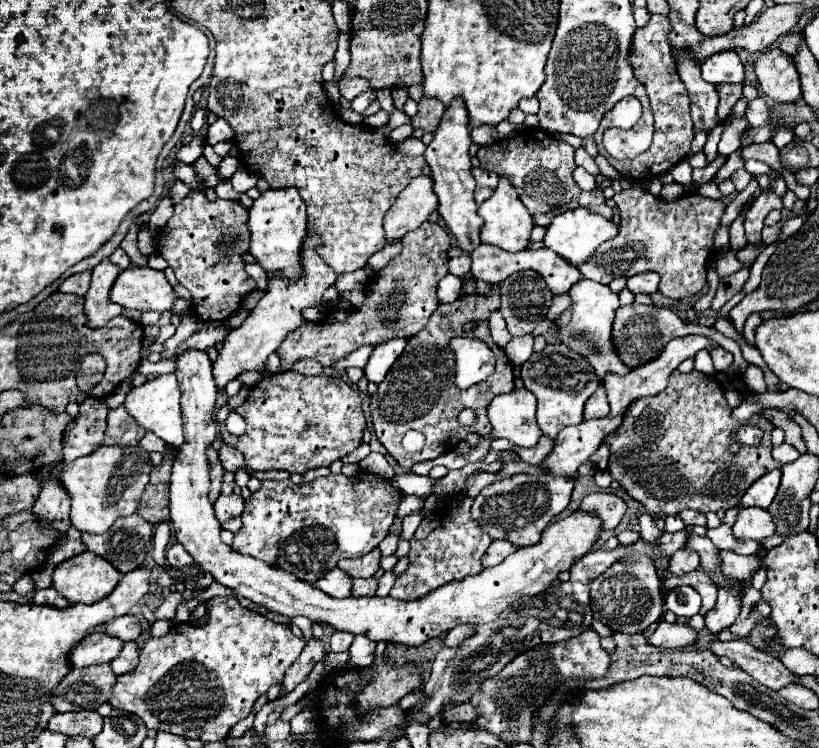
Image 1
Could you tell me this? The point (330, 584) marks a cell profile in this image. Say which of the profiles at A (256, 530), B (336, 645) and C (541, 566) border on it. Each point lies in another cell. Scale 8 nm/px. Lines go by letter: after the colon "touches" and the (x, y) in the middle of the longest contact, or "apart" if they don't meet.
A: touches (322, 574)
B: apart
C: touches (327, 594)

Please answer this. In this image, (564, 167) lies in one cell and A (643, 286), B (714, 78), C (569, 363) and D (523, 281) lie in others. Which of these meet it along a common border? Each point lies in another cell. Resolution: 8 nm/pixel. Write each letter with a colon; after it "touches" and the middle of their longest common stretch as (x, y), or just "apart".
A: apart
B: apart
C: apart
D: apart

